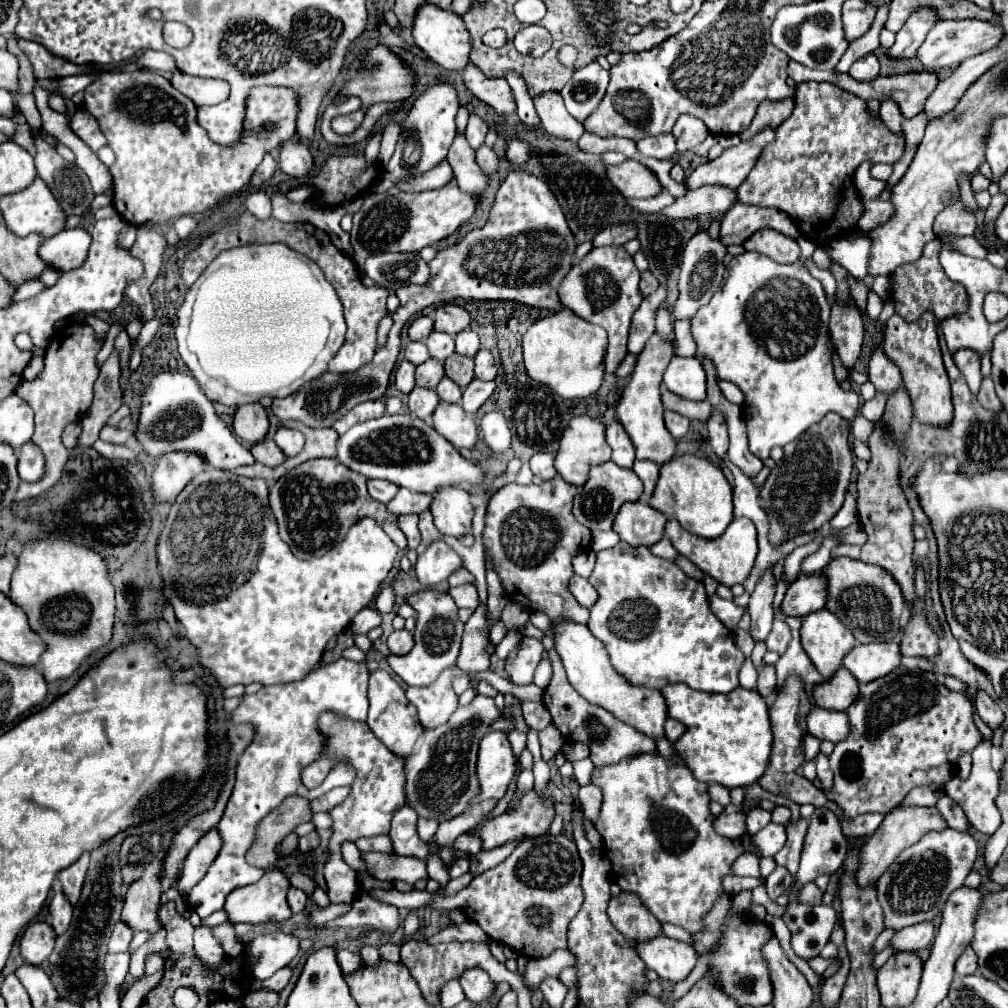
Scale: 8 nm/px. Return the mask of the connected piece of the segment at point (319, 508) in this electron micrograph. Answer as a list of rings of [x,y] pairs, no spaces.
[[[312,459],[288,471],[270,487],[270,509],[276,515],[280,537],[290,545],[298,559],[314,559],[326,555],[362,517],[374,517],[386,535],[400,549],[406,549],[406,535],[398,527],[398,517],[390,513],[386,505],[374,501],[368,495],[366,477],[354,473],[338,459]]]

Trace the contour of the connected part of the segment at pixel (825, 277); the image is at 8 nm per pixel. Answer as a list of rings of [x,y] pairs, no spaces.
[[[808,258],[805,265],[812,277],[816,277],[822,283],[822,287],[826,291],[826,297],[834,299],[834,293],[836,293],[836,281],[834,281],[834,277],[828,273],[828,270],[822,270],[814,265],[812,258]]]

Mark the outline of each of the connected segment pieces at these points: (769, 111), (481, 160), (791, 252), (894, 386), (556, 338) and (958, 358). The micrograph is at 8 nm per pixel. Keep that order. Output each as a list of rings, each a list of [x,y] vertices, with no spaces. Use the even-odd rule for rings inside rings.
[[[788,97],[788,99],[780,99],[780,101],[764,101],[760,107],[758,107],[758,113],[750,125],[750,131],[746,129],[746,133],[740,135],[742,141],[750,139],[754,133],[758,133],[758,129],[764,129],[766,125],[780,125],[786,117],[790,117],[794,109],[794,99]]]
[[[482,145],[482,149],[476,151],[476,161],[480,165],[480,169],[492,177],[496,171],[498,171],[498,165],[500,165],[500,159],[496,157],[496,153],[492,149],[488,149],[486,145]]]
[[[760,229],[744,243],[744,249],[768,255],[776,263],[794,263],[800,255],[798,243],[774,229]]]
[[[878,349],[870,359],[868,379],[874,383],[876,391],[884,393],[886,397],[894,395],[902,387],[902,377],[898,373],[898,367],[892,365],[892,361],[888,361],[882,349]]]
[[[560,309],[548,317],[542,317],[532,323],[532,327],[524,333],[522,339],[524,349],[524,365],[528,375],[534,381],[540,381],[554,389],[560,397],[566,399],[584,399],[598,391],[604,365],[602,357],[606,351],[606,331],[598,325],[590,325],[588,321],[574,315],[570,309]]]
[[[960,349],[956,355],[954,355],[954,363],[956,367],[960,369],[960,373],[964,375],[972,395],[978,395],[980,391],[980,383],[982,383],[982,373],[980,373],[980,357],[974,355],[974,351],[970,349]]]

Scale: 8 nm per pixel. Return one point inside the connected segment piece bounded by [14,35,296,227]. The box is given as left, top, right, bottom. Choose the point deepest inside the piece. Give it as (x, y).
(166, 167)

